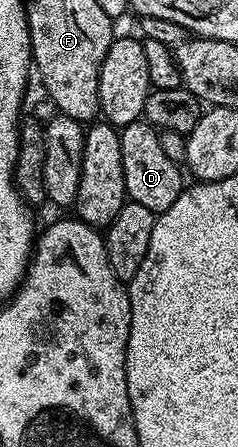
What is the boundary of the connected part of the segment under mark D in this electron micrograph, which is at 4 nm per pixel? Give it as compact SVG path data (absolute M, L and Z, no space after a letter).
M139 119L121 126L118 134L120 139L120 155L124 163L124 181L126 196L131 201L148 207L155 215L163 213L182 194L182 169L180 165L168 159L160 147L160 133L149 121Z

